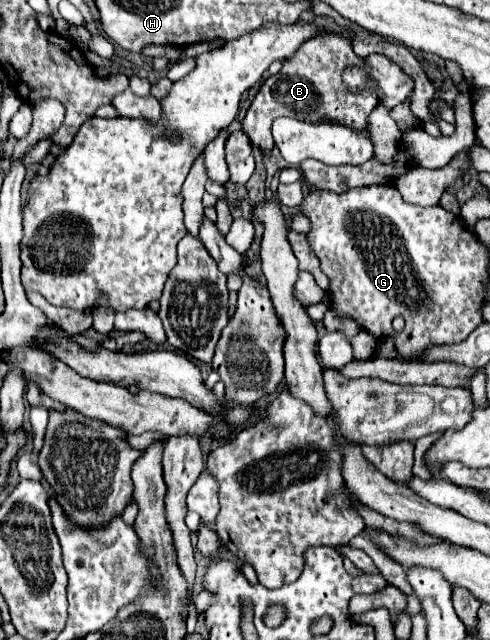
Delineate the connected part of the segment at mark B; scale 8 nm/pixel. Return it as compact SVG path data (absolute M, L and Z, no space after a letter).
M325 32L323 36L313 36L311 40L303 42L297 50L297 56L291 56L283 62L283 68L275 74L269 76L259 94L255 96L251 108L247 110L247 116L243 120L243 132L249 136L249 140L261 150L261 152L271 152L275 143L271 136L271 124L279 116L289 116L289 118L299 118L299 120L309 120L309 122L319 122L323 118L331 118L339 124L345 124L353 130L367 130L365 120L371 114L371 110L379 104L375 98L375 86L369 82L367 92L363 94L349 94L345 84L343 84L343 70L347 66L359 66L363 64L363 58L355 56L351 50L351 42L347 34L343 32Z

